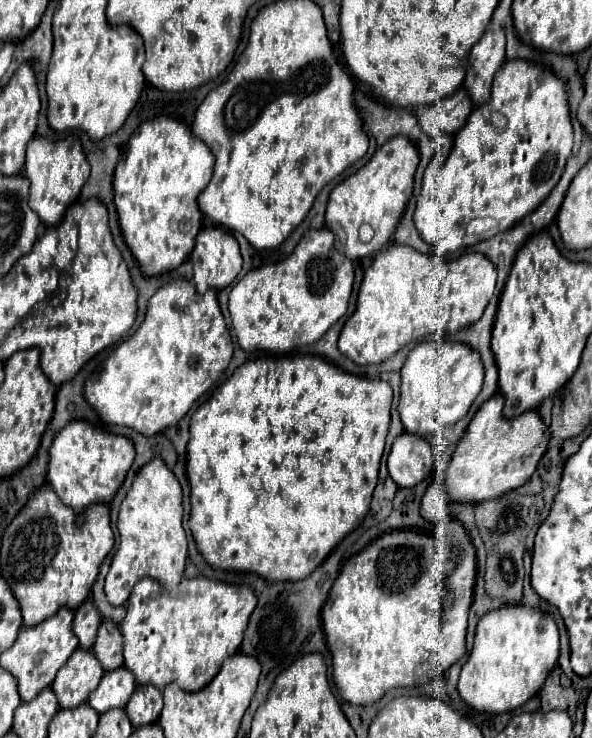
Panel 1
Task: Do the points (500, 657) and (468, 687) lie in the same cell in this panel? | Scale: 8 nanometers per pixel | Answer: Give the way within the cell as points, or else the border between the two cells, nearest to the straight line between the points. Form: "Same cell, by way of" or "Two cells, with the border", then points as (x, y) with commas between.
Same cell, by way of (482, 670)

